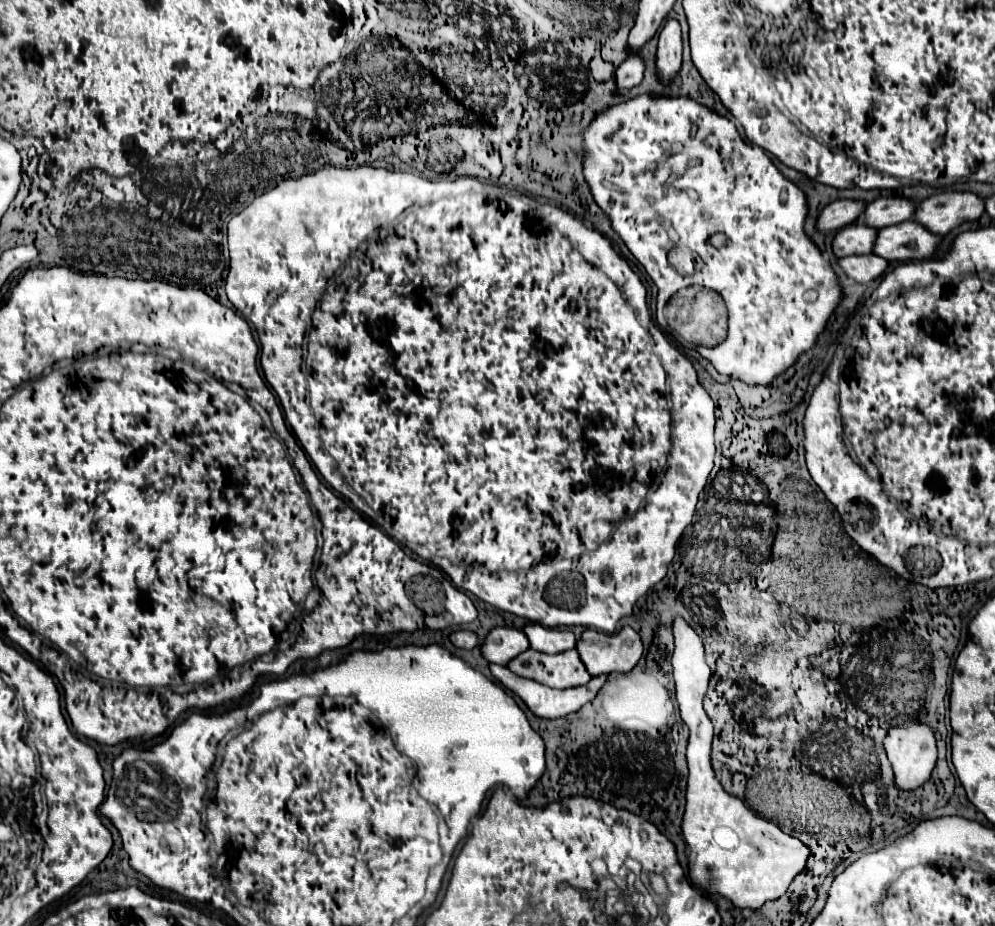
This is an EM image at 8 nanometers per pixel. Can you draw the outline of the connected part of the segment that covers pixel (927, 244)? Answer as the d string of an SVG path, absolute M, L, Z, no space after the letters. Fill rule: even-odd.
M905 221L893 227L885 227L879 231L875 253L879 257L887 257L889 261L913 261L913 259L929 259L937 253L943 237L937 233L929 233L917 221Z

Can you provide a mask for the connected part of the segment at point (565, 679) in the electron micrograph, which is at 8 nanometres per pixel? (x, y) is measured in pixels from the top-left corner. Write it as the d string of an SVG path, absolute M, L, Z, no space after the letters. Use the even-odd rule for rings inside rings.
M527 649L525 653L509 661L509 669L521 677L539 681L555 689L579 687L589 683L591 679L577 649L555 653L555 655Z

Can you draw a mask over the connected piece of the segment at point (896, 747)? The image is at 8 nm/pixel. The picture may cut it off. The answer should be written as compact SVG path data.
M907 719L901 725L889 727L885 739L883 739L883 747L887 751L887 759L893 767L895 773L895 787L899 791L913 791L917 787L923 787L937 763L937 741L935 741L935 731L929 723L925 721L913 721Z

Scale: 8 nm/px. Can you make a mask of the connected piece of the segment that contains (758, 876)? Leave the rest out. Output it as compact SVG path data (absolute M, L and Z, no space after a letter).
M677 617L673 623L675 653L673 653L673 677L679 713L689 727L687 761L687 807L683 815L683 837L691 849L689 855L689 879L701 893L723 895L739 909L759 909L765 901L779 899L787 893L791 881L805 869L811 849L783 833L773 821L753 815L737 797L725 793L711 769L711 739L713 725L703 711L703 697L707 681L711 677L709 665L703 657L703 643L695 629Z

